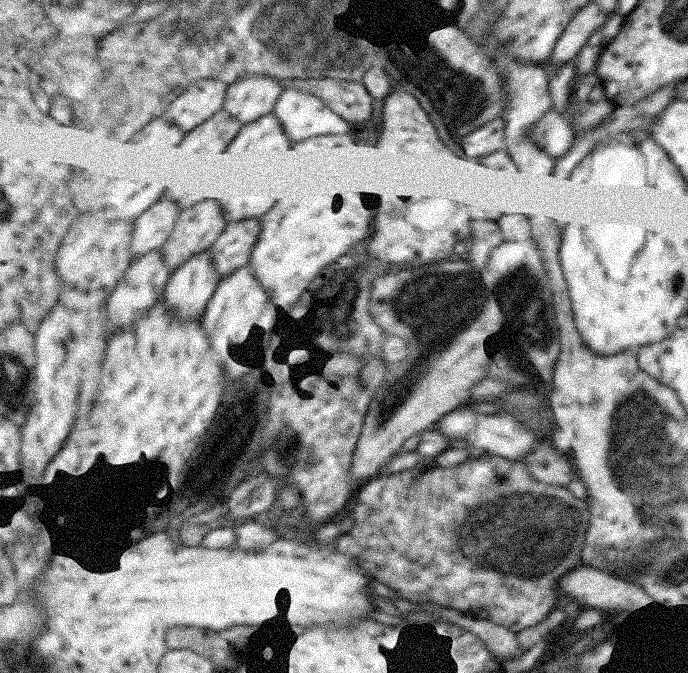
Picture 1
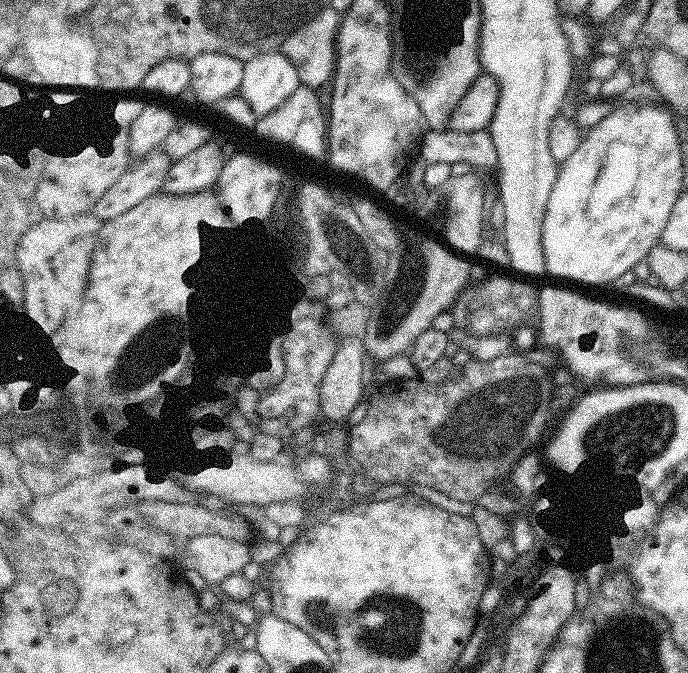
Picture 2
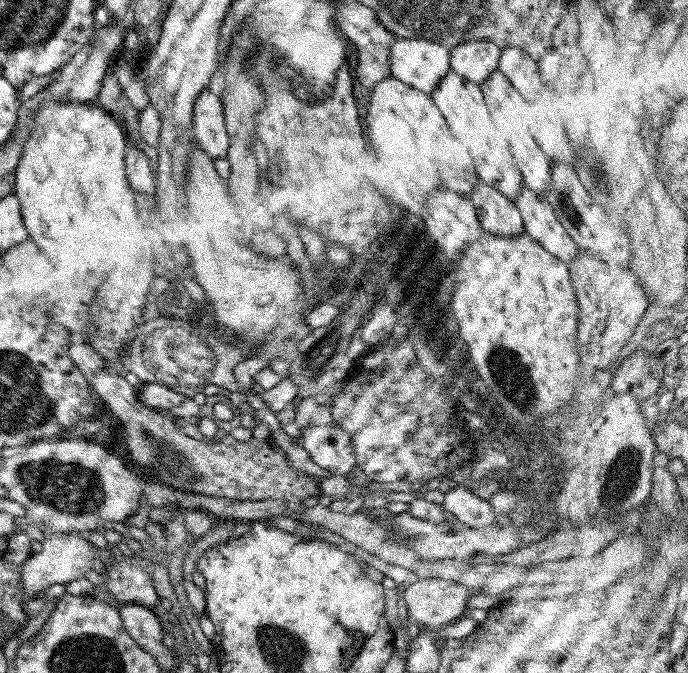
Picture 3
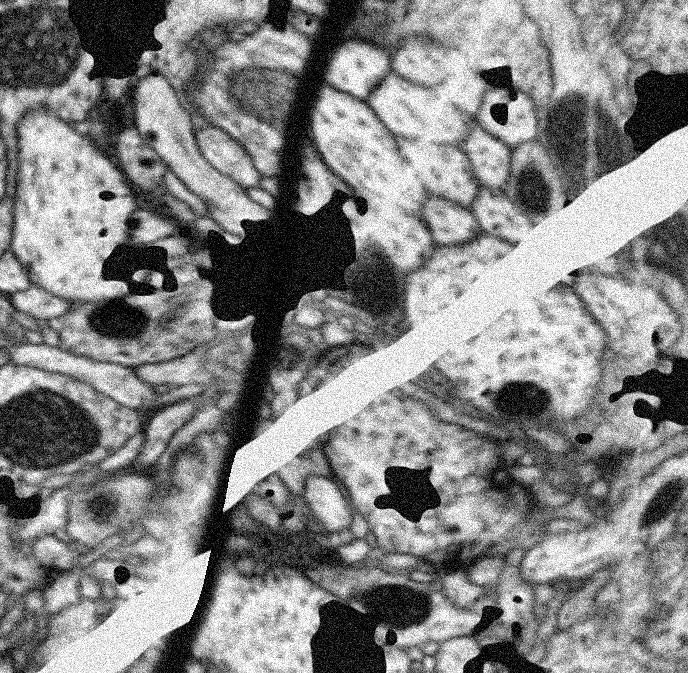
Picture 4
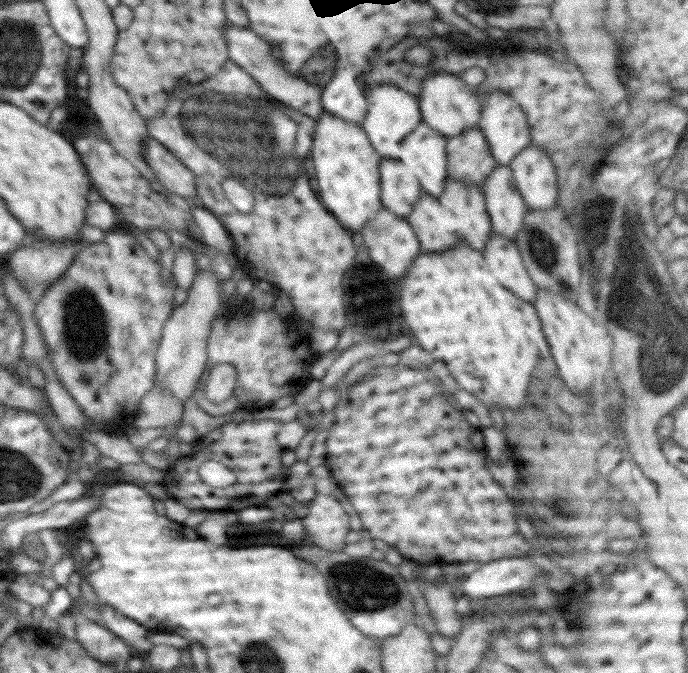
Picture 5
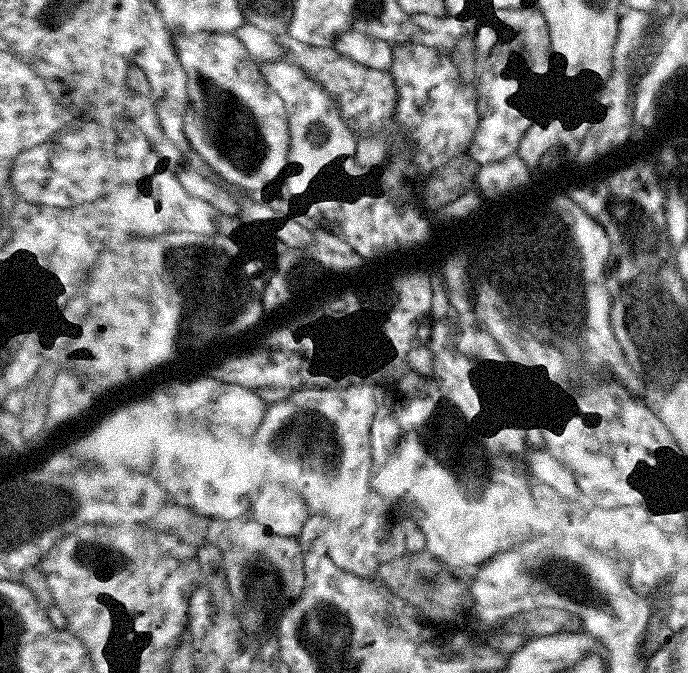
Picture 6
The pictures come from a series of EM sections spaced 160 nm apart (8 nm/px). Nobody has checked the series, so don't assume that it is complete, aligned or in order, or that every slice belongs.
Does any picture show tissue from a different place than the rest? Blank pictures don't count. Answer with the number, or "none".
6

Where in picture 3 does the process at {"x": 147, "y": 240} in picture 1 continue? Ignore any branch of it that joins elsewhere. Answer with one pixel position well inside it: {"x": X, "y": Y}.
{"x": 532, "y": 166}

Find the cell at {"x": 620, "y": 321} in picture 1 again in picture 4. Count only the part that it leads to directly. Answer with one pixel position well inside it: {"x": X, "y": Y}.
{"x": 66, "y": 215}

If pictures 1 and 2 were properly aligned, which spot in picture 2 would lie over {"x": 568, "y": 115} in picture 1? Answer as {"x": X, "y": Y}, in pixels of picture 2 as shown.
{"x": 579, "y": 98}

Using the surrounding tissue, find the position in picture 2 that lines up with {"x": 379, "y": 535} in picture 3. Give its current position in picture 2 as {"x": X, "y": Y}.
{"x": 295, "y": 493}

